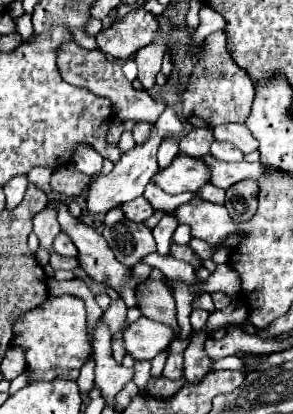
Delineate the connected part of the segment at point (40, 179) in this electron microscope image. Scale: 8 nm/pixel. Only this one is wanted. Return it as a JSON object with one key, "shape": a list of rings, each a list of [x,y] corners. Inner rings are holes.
{"shape":[[[35,167],[35,169],[31,169],[31,171],[29,171],[27,179],[29,179],[29,183],[33,183],[35,187],[39,187],[41,191],[51,193],[51,185],[49,185],[51,169],[47,169],[47,167]]]}

